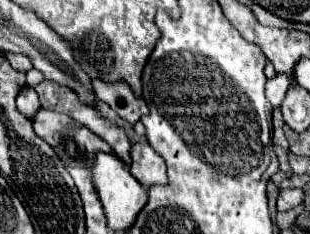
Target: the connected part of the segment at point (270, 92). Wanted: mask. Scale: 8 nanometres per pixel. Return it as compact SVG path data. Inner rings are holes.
M277 74L275 78L269 78L269 80L267 80L267 98L269 98L269 102L271 102L275 108L279 108L281 100L283 100L287 88L289 88L289 84L291 84L291 82L289 82L289 78L287 78L285 74Z

